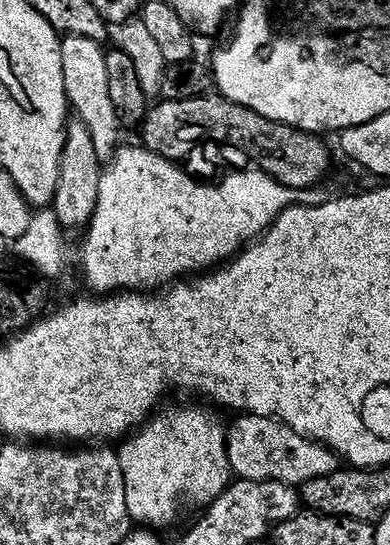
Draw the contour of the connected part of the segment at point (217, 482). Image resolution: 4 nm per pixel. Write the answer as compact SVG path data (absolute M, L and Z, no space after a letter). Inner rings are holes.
M169 407L166 411L158 410L120 444L122 447L116 448L119 469L123 469L123 493L127 497L127 513L134 524L145 529L169 527L180 517L184 507L204 508L229 486L231 472L225 444L227 427L224 422L221 424L216 410L205 407Z

